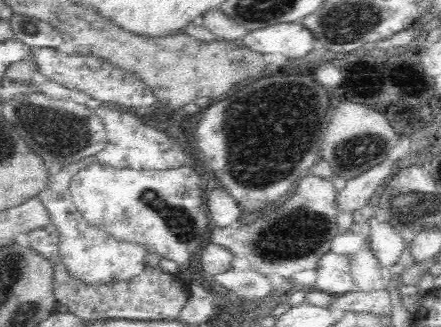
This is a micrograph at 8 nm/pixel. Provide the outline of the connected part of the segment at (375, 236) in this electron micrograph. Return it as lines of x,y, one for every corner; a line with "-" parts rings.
376,218
370,220
370,230
367,231
372,238
372,251
379,263
387,269
392,268
406,249
403,237
390,224
382,224

